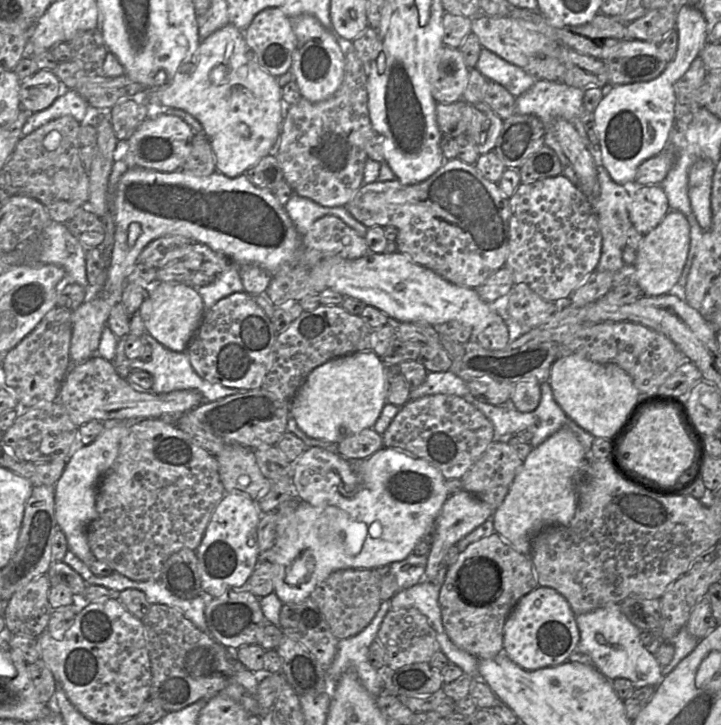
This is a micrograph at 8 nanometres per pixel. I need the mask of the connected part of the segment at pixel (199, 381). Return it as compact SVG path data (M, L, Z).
M148 333L144 334L142 338L144 344L149 344L152 347L152 361L144 362L141 359L136 359L133 361L126 360L125 363L115 363L113 360L115 370L121 378L127 380L130 375L130 371L133 370L147 371L153 377L153 386L151 389L153 393L165 394L180 390L198 390L203 396L204 403L214 402L230 395L235 395L248 391L245 389L228 388L220 384L210 383L199 377L198 374L194 371L191 366L187 351L171 351L165 348L158 341L156 341Z

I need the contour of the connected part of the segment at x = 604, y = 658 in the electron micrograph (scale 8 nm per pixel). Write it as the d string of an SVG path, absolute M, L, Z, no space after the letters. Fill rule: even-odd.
M608 604L591 612L576 615L576 622L580 632L580 639L577 644L576 651L589 656L593 661L594 667L607 679L615 680L618 678L626 678L629 679L636 688L648 685L658 685L663 676L668 675L681 660L695 649L700 641L692 636L686 627L681 628L672 639L665 640L674 646L675 653L671 662L666 667L662 667L656 656L651 654L642 644L640 639L641 629L627 618L627 616L622 612L620 604Z

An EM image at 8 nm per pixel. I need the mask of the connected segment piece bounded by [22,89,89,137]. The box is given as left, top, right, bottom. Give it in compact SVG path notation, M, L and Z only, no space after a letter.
M74 89L63 90L49 108L29 114L22 128L22 137L63 116L72 116L81 123L88 107L89 104L77 91Z

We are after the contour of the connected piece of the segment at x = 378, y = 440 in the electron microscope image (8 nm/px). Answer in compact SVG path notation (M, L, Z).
M367 428L356 435L344 438L338 444L338 453L348 461L367 459L384 447L383 437Z

